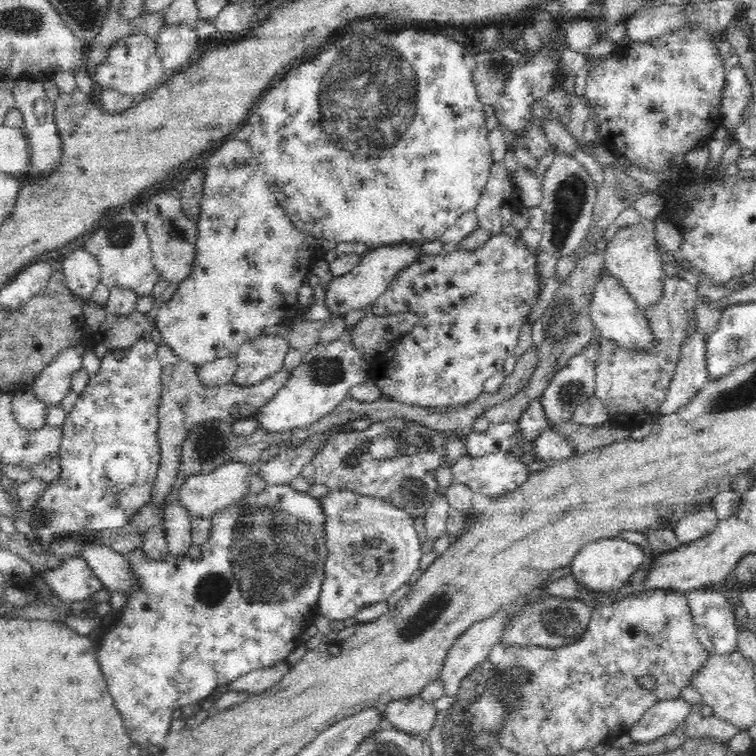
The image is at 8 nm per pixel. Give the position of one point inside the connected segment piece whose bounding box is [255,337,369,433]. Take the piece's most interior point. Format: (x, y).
(316, 386)

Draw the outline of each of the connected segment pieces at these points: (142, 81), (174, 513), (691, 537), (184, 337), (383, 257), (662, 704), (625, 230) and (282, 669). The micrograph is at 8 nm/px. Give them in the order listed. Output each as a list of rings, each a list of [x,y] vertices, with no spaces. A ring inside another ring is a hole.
[[[134,34],[130,38],[118,40],[108,56],[92,71],[97,90],[119,90],[122,94],[134,94],[144,97],[150,90],[156,89],[167,79],[162,61],[157,53],[156,37]]]
[[[173,502],[164,510],[164,532],[169,554],[180,562],[188,560],[188,550],[190,550],[192,527],[191,517],[188,512],[179,504]]]
[[[702,506],[700,510],[688,514],[673,526],[676,537],[681,545],[689,542],[698,541],[699,538],[710,534],[719,524],[715,509],[710,506]]]
[[[229,140],[226,144],[222,144],[219,149],[213,151],[212,158],[208,160],[208,170],[206,170],[206,178],[204,184],[204,198],[202,198],[202,206],[200,206],[199,219],[197,220],[199,228],[198,252],[196,252],[195,265],[192,269],[190,277],[185,281],[179,282],[175,293],[167,303],[163,303],[159,309],[153,313],[158,330],[161,334],[161,342],[169,346],[172,352],[180,357],[183,361],[195,364],[199,367],[206,362],[212,362],[220,356],[236,356],[236,350],[240,344],[244,344],[246,340],[252,340],[256,336],[262,335],[262,330],[266,326],[274,326],[280,323],[292,322],[298,313],[298,292],[303,285],[310,270],[310,255],[313,250],[313,241],[309,236],[301,230],[298,230],[292,221],[284,214],[282,206],[278,204],[276,196],[270,190],[268,181],[264,172],[258,170],[258,162],[250,152],[250,146],[242,140]]]
[[[382,246],[376,249],[368,250],[360,259],[358,266],[343,274],[335,276],[327,287],[325,294],[326,306],[332,312],[334,317],[345,315],[350,311],[366,310],[371,304],[388,288],[392,278],[404,268],[410,266],[410,262],[414,262],[418,258],[418,254],[422,251],[413,248],[412,246]]]
[[[684,697],[658,701],[638,723],[630,725],[628,735],[634,742],[649,743],[674,731],[688,716],[692,704]]]
[[[642,218],[637,224],[620,228],[604,251],[605,270],[618,278],[641,309],[660,302],[662,286],[667,277],[662,269],[662,258],[656,250],[655,230],[655,221]]]
[[[284,660],[281,663],[276,663],[274,667],[258,669],[237,678],[229,688],[233,691],[244,691],[248,695],[261,693],[274,686],[290,669]]]

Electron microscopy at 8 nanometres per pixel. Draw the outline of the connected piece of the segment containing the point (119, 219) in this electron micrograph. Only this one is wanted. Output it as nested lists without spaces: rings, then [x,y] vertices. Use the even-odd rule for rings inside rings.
[[[122,210],[114,214],[110,212],[97,227],[98,230],[94,229],[92,236],[86,240],[84,250],[91,252],[99,260],[101,282],[110,288],[114,285],[131,288],[140,297],[151,295],[154,284],[161,280],[161,276],[153,264],[151,243],[149,236],[146,236],[144,222],[140,222],[132,210]]]

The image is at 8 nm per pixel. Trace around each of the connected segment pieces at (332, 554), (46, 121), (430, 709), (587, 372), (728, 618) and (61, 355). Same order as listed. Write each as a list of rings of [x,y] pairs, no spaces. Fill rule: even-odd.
[[[330,489],[327,495],[319,498],[322,507],[324,507],[324,513],[326,513],[326,546],[328,549],[328,556],[326,557],[325,573],[326,578],[324,578],[324,584],[322,584],[322,592],[320,593],[320,598],[318,599],[319,614],[322,614],[329,620],[346,620],[346,618],[352,618],[355,614],[362,610],[368,605],[374,604],[375,602],[387,601],[389,596],[392,596],[394,592],[397,592],[404,586],[404,584],[409,583],[409,578],[420,568],[420,558],[422,558],[423,541],[418,538],[420,534],[416,531],[414,527],[415,518],[412,517],[408,512],[401,510],[398,507],[392,506],[385,500],[378,497],[365,497],[361,494],[356,494],[350,490],[346,489]]]
[[[22,79],[12,85],[13,105],[22,111],[24,129],[31,148],[30,166],[23,178],[36,178],[44,172],[52,170],[56,162],[60,162],[60,135],[55,123],[55,102],[50,101],[43,87],[44,80]]]
[[[420,695],[390,701],[383,710],[386,725],[412,733],[430,732],[436,724],[436,706]]]
[[[592,339],[582,352],[570,358],[564,369],[557,371],[550,384],[546,387],[546,390],[544,390],[540,403],[542,403],[544,417],[548,421],[549,428],[560,423],[572,421],[573,414],[579,407],[579,404],[586,402],[595,394],[596,358],[598,358],[599,348],[599,341]]]
[[[704,586],[687,592],[696,634],[704,648],[712,655],[725,655],[737,650],[738,629],[732,613],[732,604],[728,603],[729,600],[723,593],[722,590],[710,592]]]
[[[82,345],[61,350],[30,385],[34,395],[46,406],[60,404],[71,391],[72,375],[83,369],[82,355],[85,351]]]

